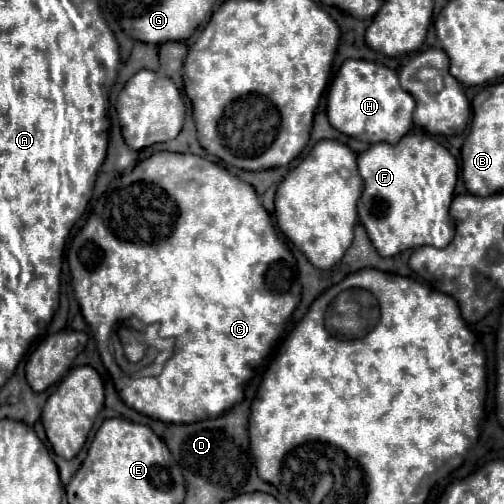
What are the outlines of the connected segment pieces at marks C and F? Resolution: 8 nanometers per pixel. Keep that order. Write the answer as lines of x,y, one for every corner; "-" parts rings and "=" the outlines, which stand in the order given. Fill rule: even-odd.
156,152
154,156
142,160
130,174
122,174
120,178
112,180
106,194
100,196
98,202
94,204
92,216
88,218
84,228
80,230
80,234
72,240
68,256
70,256
68,266
70,266
72,280
74,280
76,300
80,302
80,310
82,310
84,320
88,322
88,326
94,332
94,338
98,342
98,352
100,352
102,362
108,368
110,376
114,378
114,386
116,386
118,396
132,410
142,412
142,414
146,414
154,420
160,420
160,422
188,424
188,422
200,422
204,418
216,418
224,410
228,410
236,402
240,402
244,398
244,384
252,378
254,368
268,356
272,344
278,340
278,336
282,332
282,330
278,330
278,326
284,328
288,316
294,312
294,308
300,302
300,284
296,284
296,276
294,276
294,272
296,272
294,256
288,252
286,244
278,238
278,234
270,222
270,214
262,208
262,202
256,196
254,188
250,184
242,182
240,178
236,178
234,174
230,174
226,168
222,168
206,158
194,156
194,154
-
130,316
136,316
146,326
155,324
158,336
174,338
172,358
166,362
166,366
162,368
162,372
158,376
144,376
142,371
133,375
122,374
118,364
114,362
112,354
108,352
108,334
110,334
112,326
118,320
126,320
=
412,132
396,144
372,144
358,154
358,174
364,180
358,218
380,256
394,256
426,244
444,248
452,242
454,222
448,210
458,178
458,164
434,138

